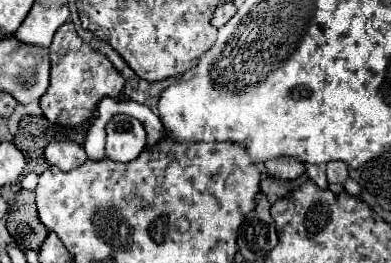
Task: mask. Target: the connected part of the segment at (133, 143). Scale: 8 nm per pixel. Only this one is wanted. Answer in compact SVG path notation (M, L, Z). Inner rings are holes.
M115 115L107 123L105 153L117 163L129 163L139 157L147 145L147 133L143 125L129 115Z

